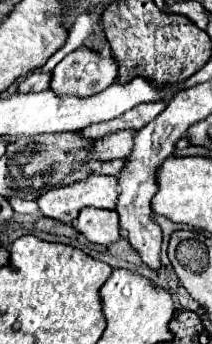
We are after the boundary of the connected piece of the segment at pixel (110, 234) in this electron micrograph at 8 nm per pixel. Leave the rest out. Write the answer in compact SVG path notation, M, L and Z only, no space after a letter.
M85 207L75 223L77 231L83 233L89 241L109 245L119 239L119 215L109 209Z

